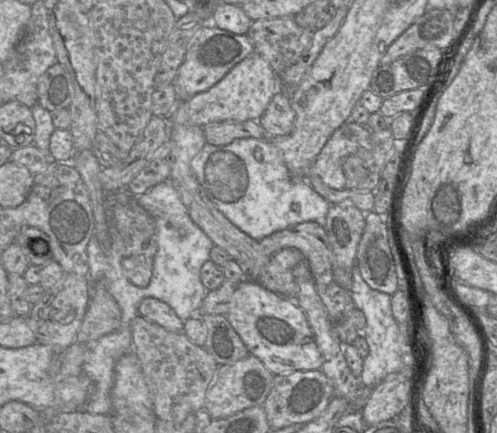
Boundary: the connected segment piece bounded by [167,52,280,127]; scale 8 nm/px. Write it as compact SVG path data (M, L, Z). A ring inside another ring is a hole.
M254 52L237 63L218 83L205 92L186 101L180 101L168 117L172 125L197 125L204 127L211 122L257 121L272 97L280 91L279 76L269 63Z

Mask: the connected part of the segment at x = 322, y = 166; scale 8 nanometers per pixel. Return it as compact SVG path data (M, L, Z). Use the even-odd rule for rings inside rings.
M341 126L331 135L316 157L311 172L318 175L328 187L342 190L346 188L342 169L344 158L358 150L359 145L348 138Z

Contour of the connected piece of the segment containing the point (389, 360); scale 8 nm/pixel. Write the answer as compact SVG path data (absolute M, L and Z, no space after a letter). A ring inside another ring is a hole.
M357 265L352 270L352 287L350 289L355 306L366 317L366 326L363 330L369 353L363 360L363 370L359 377L363 387L375 387L386 376L401 370L404 366L412 366L412 356L406 343L405 326L401 326L394 318L391 308L392 296L372 289L362 278Z

